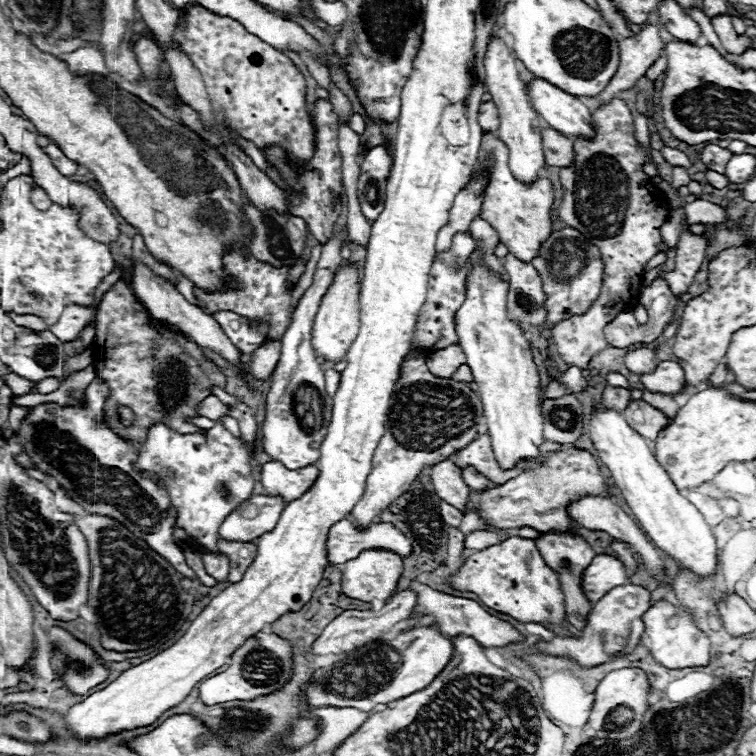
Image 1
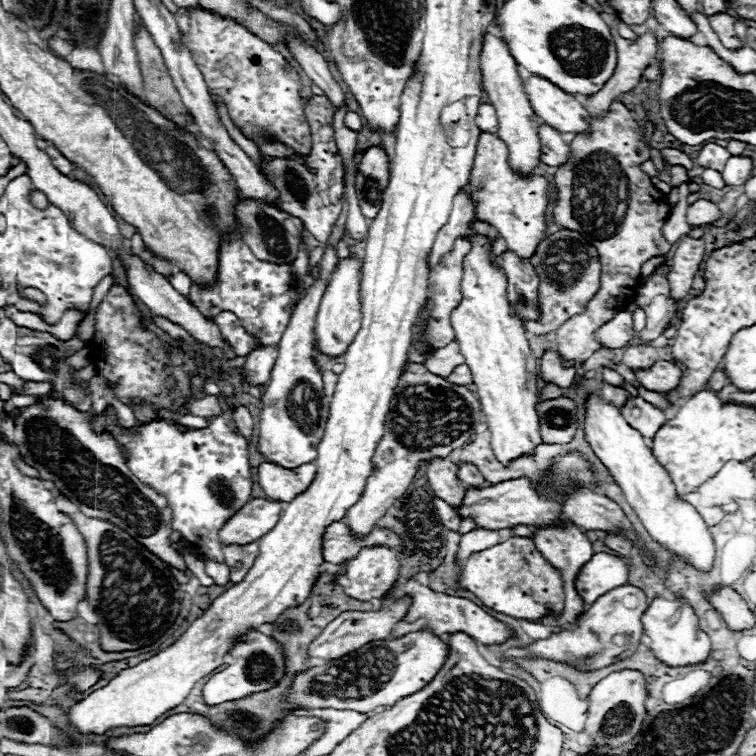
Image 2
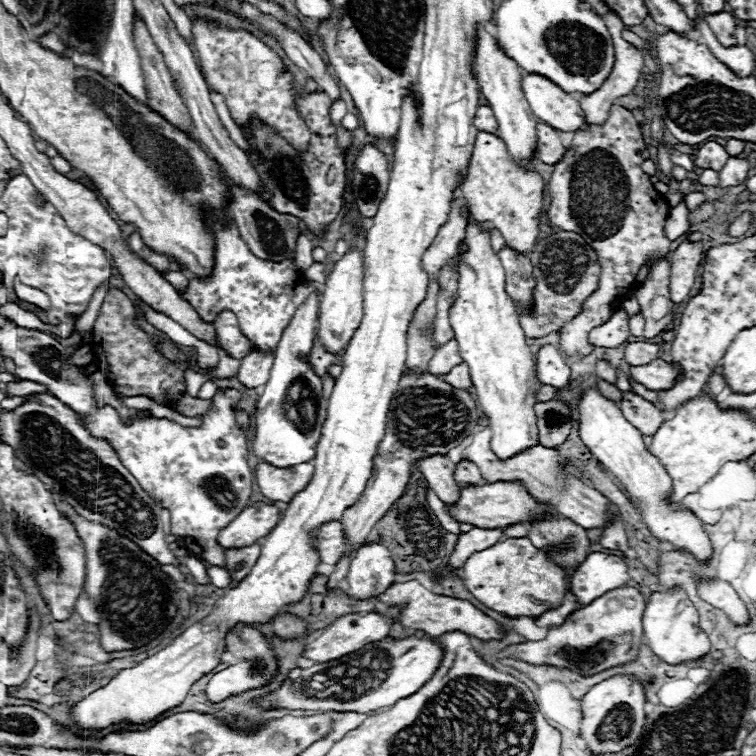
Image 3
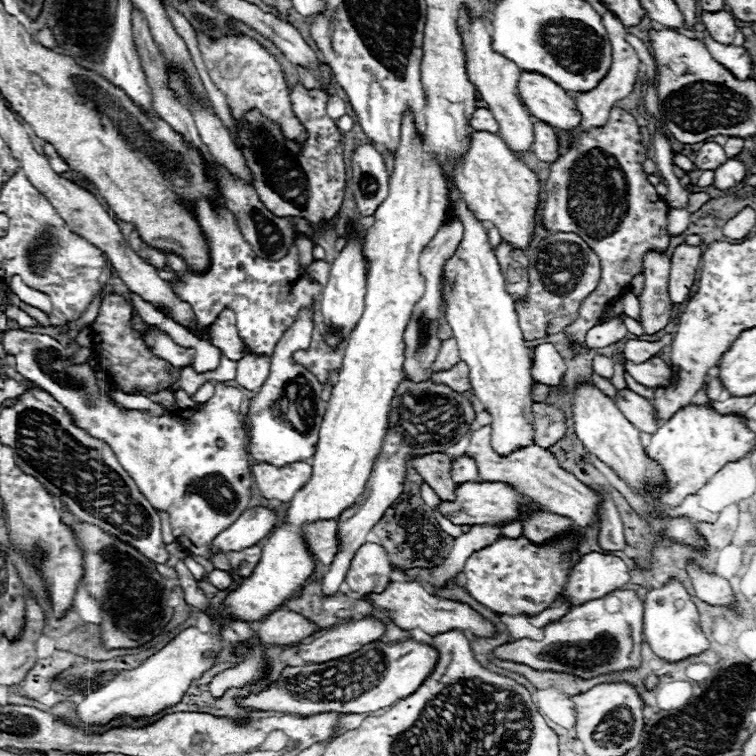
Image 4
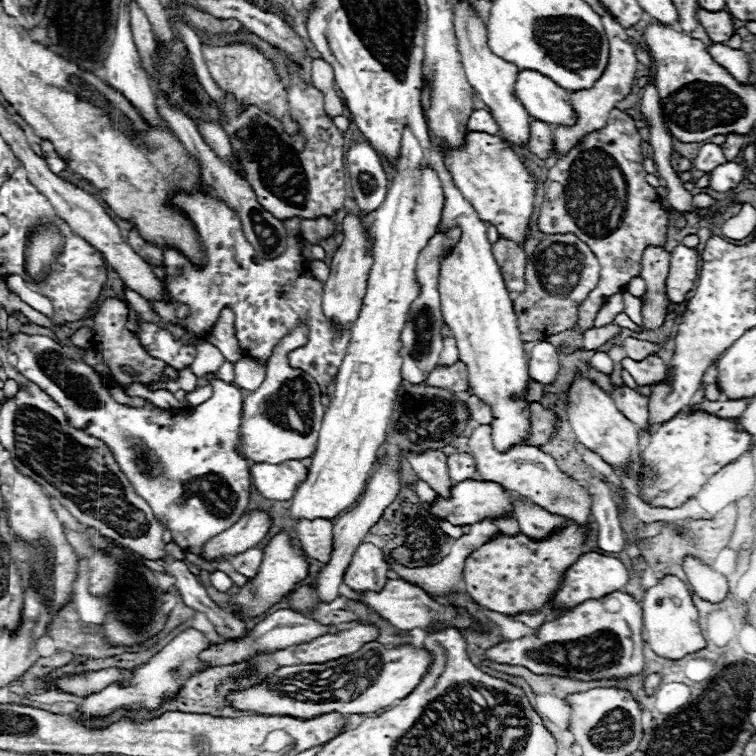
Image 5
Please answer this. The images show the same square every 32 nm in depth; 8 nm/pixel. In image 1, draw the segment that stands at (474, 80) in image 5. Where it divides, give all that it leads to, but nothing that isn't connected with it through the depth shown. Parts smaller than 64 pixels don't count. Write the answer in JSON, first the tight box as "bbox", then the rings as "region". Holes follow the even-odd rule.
{"bbox":[484,38,546,184],"region":[[[494,38],[490,42],[488,52],[484,56],[484,66],[486,66],[486,90],[492,94],[492,100],[496,102],[500,114],[500,130],[496,132],[496,136],[510,150],[510,170],[514,178],[524,184],[530,184],[538,178],[540,170],[546,166],[544,150],[542,150],[542,130],[540,130],[542,120],[534,112],[532,104],[528,102],[512,52],[506,48],[506,44],[500,38]]]}

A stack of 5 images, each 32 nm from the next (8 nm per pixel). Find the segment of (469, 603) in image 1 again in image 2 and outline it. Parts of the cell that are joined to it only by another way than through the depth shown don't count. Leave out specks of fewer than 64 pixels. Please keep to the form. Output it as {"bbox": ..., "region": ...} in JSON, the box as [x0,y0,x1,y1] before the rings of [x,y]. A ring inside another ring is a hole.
{"bbox":[386,580,514,646],"region":[[[410,580],[410,582],[406,582],[404,586],[396,584],[396,586],[390,590],[390,594],[386,596],[386,600],[388,600],[388,598],[400,598],[400,596],[404,596],[404,594],[412,594],[412,598],[414,598],[414,604],[412,604],[412,608],[408,610],[408,614],[406,614],[404,620],[406,620],[406,622],[416,622],[416,620],[422,618],[422,620],[426,620],[426,628],[432,630],[432,632],[438,634],[438,636],[464,632],[464,634],[472,636],[474,640],[478,640],[480,644],[486,644],[486,646],[490,646],[490,644],[502,644],[502,642],[506,642],[510,636],[514,636],[514,630],[512,630],[508,624],[504,624],[504,622],[496,620],[494,616],[486,614],[478,604],[474,604],[474,602],[468,600],[468,598],[456,598],[456,596],[440,594],[440,592],[430,590],[428,586],[422,586],[422,584],[416,582],[416,580]]]}

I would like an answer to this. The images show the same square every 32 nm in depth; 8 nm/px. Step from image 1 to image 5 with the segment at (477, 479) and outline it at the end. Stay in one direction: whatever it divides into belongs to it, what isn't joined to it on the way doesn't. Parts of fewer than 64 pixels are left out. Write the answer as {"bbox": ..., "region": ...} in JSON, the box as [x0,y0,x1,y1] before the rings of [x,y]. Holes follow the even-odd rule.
{"bbox":[448,452,476,482],"region":[[[466,452],[450,454],[450,456],[448,456],[448,472],[450,472],[450,478],[456,480],[456,482],[474,480],[476,464],[474,464],[472,456],[466,454]]]}

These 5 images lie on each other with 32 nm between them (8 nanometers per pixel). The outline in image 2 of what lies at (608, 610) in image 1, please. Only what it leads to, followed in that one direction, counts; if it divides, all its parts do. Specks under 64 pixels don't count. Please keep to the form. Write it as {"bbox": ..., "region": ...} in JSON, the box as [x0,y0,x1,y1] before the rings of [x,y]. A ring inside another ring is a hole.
{"bbox":[528,584,648,670],"region":[[[624,584],[618,586],[610,592],[606,592],[604,596],[600,596],[588,610],[586,614],[580,618],[580,626],[576,626],[574,630],[562,630],[552,634],[546,640],[538,640],[534,644],[530,644],[528,656],[538,656],[538,658],[550,658],[550,660],[558,660],[558,662],[568,662],[572,666],[576,666],[578,670],[596,670],[596,668],[604,668],[616,660],[628,658],[636,652],[644,626],[642,626],[642,614],[648,608],[648,600],[646,600],[646,592]]]}

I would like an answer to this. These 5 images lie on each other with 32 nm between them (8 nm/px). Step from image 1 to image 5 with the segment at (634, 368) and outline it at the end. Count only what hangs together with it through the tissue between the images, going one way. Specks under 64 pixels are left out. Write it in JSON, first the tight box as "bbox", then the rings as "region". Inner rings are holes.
{"bbox":[624,338,663,362],"region":[[[626,338],[626,340],[624,340],[626,356],[628,356],[628,358],[632,358],[632,360],[636,360],[636,362],[644,360],[644,358],[646,358],[646,356],[650,356],[650,354],[656,354],[662,346],[663,344],[640,342],[640,340],[636,340],[636,338]]]}

